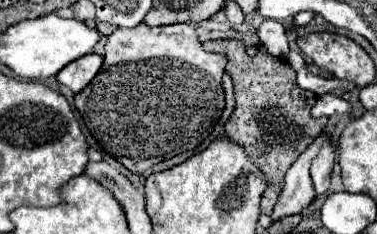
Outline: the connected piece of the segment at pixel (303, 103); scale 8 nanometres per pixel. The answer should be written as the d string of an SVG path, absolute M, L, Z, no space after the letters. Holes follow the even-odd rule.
M207 40L203 48L209 52L219 52L227 56L227 72L235 82L235 112L225 124L225 136L239 144L245 154L251 154L257 160L259 170L267 178L269 186L261 196L261 212L271 214L275 208L275 200L283 188L283 176L289 166L299 158L299 154L325 130L327 118L313 118L311 108L317 96L309 90L303 90L295 82L295 70L285 66L279 58L271 54L257 52L249 56L241 40ZM267 136L271 140L271 152L263 156L259 148L255 148L257 138Z

